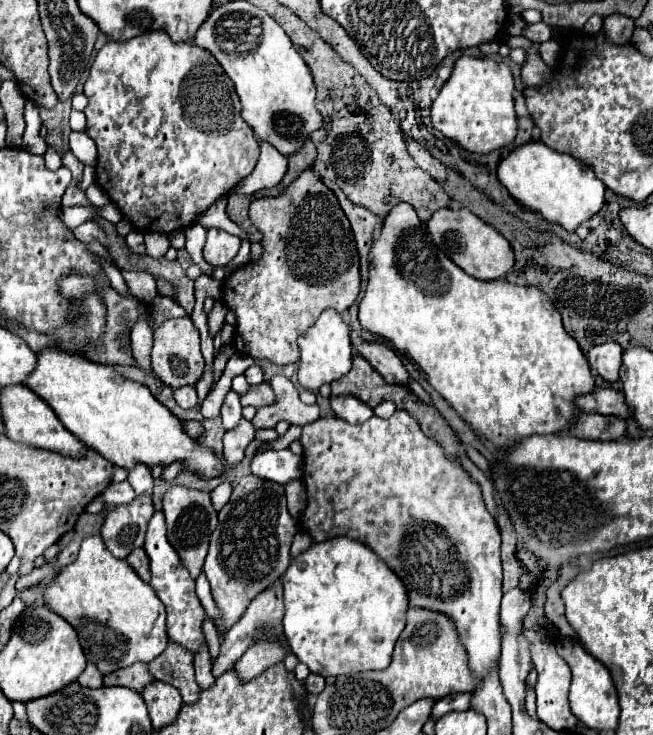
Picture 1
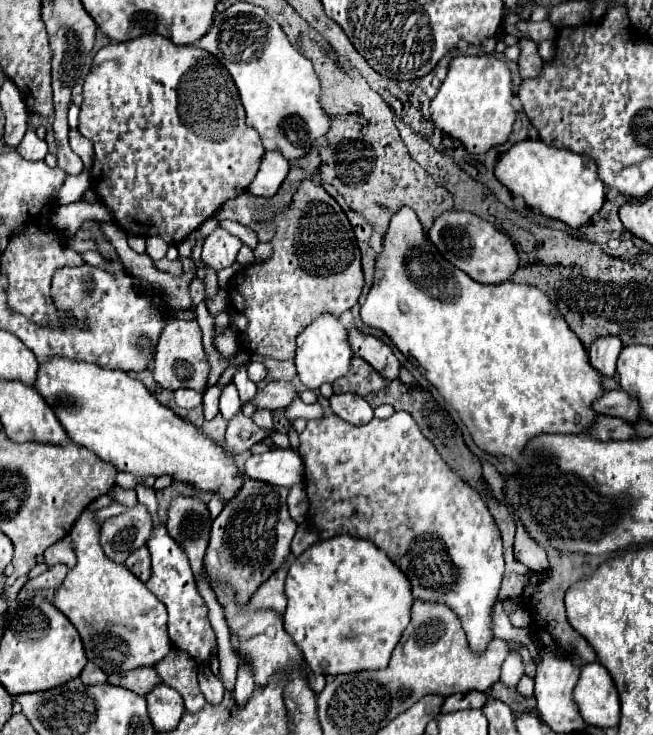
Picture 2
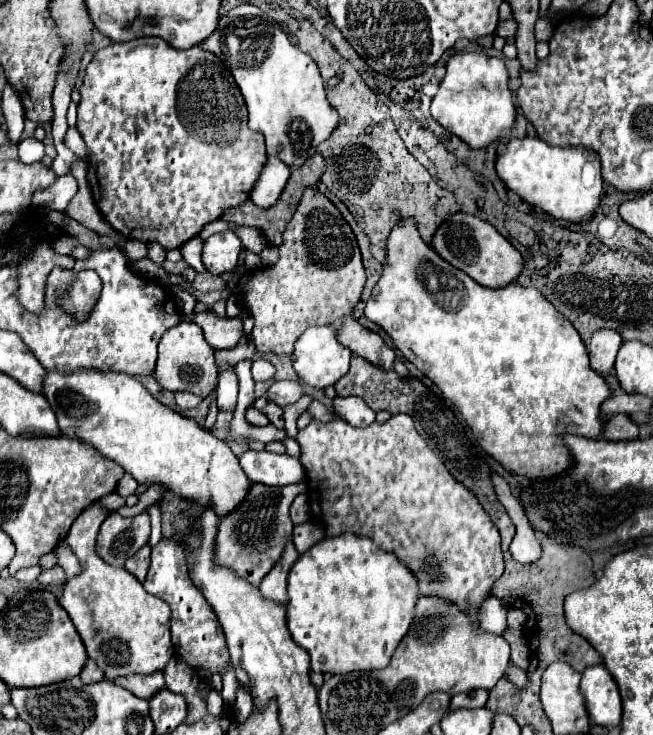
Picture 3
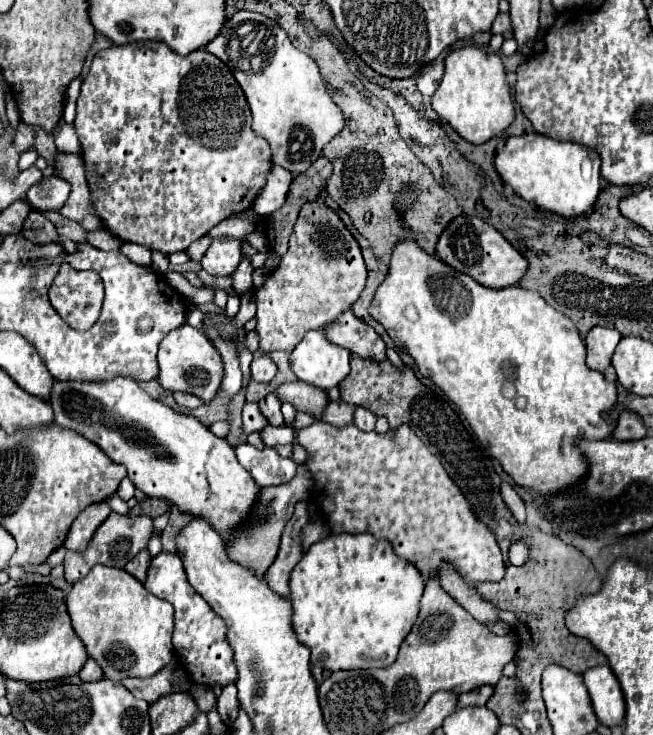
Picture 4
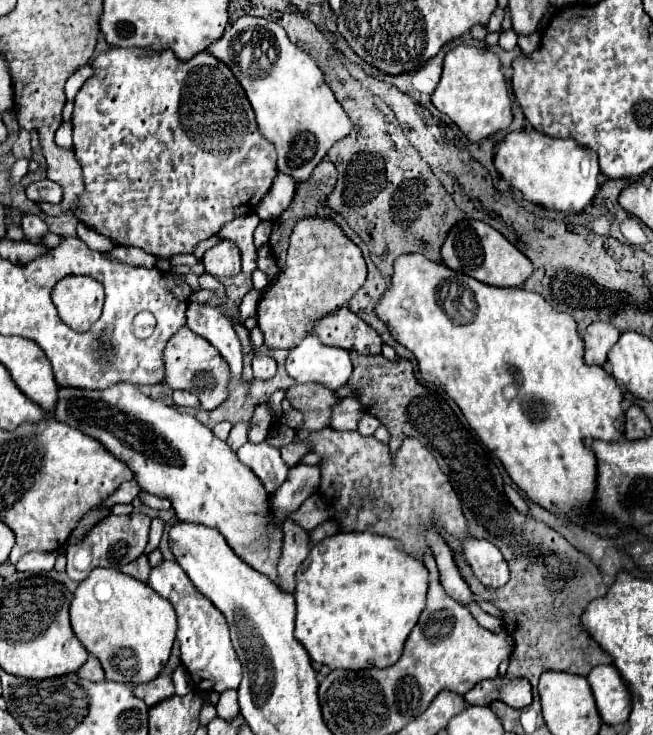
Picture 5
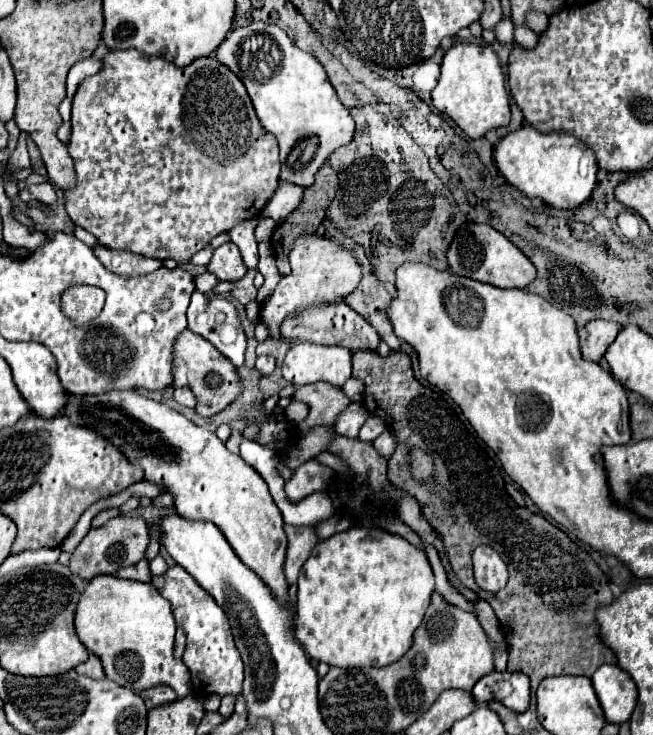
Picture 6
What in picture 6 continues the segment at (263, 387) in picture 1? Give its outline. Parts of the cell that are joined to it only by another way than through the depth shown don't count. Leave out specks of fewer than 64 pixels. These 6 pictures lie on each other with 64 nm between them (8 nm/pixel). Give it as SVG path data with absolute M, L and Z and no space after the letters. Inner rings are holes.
M328 382L300 386L300 388L296 388L294 398L302 400L310 406L310 416L297 425L301 438L312 426L334 424L336 416L342 410L346 410L350 404L350 398L342 392L342 388L336 388Z

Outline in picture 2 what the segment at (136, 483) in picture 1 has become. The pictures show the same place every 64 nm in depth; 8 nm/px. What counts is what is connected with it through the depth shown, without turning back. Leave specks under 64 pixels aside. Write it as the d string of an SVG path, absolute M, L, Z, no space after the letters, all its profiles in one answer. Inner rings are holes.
M138 482L138 486L136 486L136 494L138 494L138 502L140 504L144 504L146 508L148 508L148 512L150 512L150 516L152 516L152 526L156 526L158 522L160 522L160 518L158 518L158 514L156 514L156 510L158 510L158 502L156 502L156 494L154 494L154 490L150 488L150 486L142 486L140 482Z

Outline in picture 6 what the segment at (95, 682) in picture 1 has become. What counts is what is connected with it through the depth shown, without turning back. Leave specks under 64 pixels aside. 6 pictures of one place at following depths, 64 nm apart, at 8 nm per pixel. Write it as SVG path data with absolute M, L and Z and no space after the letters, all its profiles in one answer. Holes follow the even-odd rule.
M90 654L90 658L84 664L78 664L74 668L78 674L84 674L88 678L104 678L104 670L102 670L102 662L98 656Z

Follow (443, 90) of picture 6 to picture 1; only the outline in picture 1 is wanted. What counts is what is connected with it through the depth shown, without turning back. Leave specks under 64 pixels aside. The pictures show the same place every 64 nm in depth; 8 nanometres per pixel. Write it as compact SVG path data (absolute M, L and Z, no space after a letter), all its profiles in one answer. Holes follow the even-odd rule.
M460 56L450 78L432 102L432 126L446 138L458 142L464 150L476 154L490 154L514 142L516 112L512 70L504 62Z

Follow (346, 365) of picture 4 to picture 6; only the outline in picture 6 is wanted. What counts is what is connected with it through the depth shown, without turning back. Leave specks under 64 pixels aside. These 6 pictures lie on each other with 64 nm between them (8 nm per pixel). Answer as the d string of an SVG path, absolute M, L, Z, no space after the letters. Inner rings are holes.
M310 342L292 344L288 350L282 376L296 384L314 384L314 382L330 382L334 386L342 386L352 372L350 364L352 352L344 346L318 346Z

